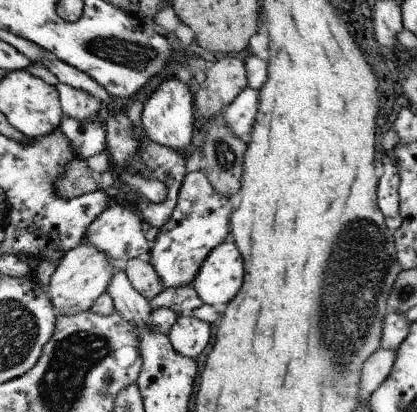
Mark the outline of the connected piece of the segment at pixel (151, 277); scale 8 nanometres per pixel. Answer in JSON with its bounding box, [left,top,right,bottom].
[124,259,163,300]

